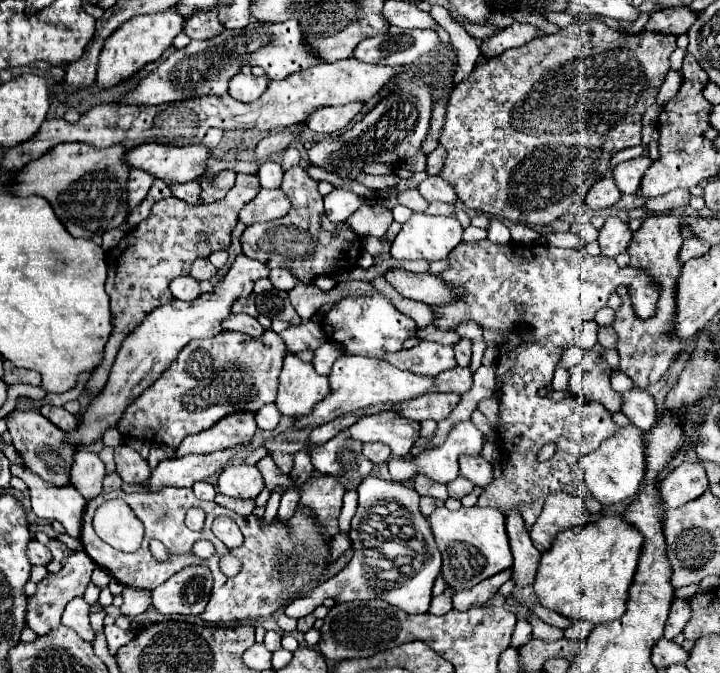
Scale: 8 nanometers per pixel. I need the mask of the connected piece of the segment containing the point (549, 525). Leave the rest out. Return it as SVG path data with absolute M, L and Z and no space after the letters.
M554 492L546 498L544 510L530 530L530 538L540 552L546 552L558 532L574 526L586 526L588 522L590 512L586 510L582 498L566 492Z

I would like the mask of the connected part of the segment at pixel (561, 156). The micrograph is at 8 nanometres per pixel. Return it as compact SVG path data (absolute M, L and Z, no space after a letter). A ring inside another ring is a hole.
M582 20L574 22L568 28L562 28L558 34L548 34L544 38L534 38L524 46L510 48L498 58L492 58L484 64L478 64L474 72L460 82L452 92L450 92L450 102L448 102L448 114L446 114L446 124L440 136L440 144L448 150L448 158L444 164L444 170L440 176L450 182L458 194L458 198L468 206L478 212L490 214L490 216L502 216L512 222L522 222L530 226L546 226L560 216L568 214L572 206L582 206L586 192L598 182L606 170L608 162L614 152L636 146L640 144L640 130L642 130L642 114L650 104L656 102L656 94L660 84L664 82L664 76L670 70L670 54L676 50L676 36L674 34L658 34L658 32L640 32L640 34L622 34L614 32L608 24L600 20ZM520 138L528 138L528 142L520 142Z

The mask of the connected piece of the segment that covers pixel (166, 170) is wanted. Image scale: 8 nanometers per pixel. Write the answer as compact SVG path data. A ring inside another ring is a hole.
M142 144L130 148L124 160L130 168L146 170L154 178L164 180L166 186L172 186L200 178L206 170L210 154L212 152L204 144L182 146L182 148Z

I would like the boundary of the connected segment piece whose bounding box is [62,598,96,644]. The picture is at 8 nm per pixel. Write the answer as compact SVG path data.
M74 598L68 602L64 614L62 614L62 624L70 626L72 630L76 630L76 634L86 640L86 642L94 642L96 634L90 626L90 620L88 620L88 612L90 612L90 604L84 600L84 598Z

